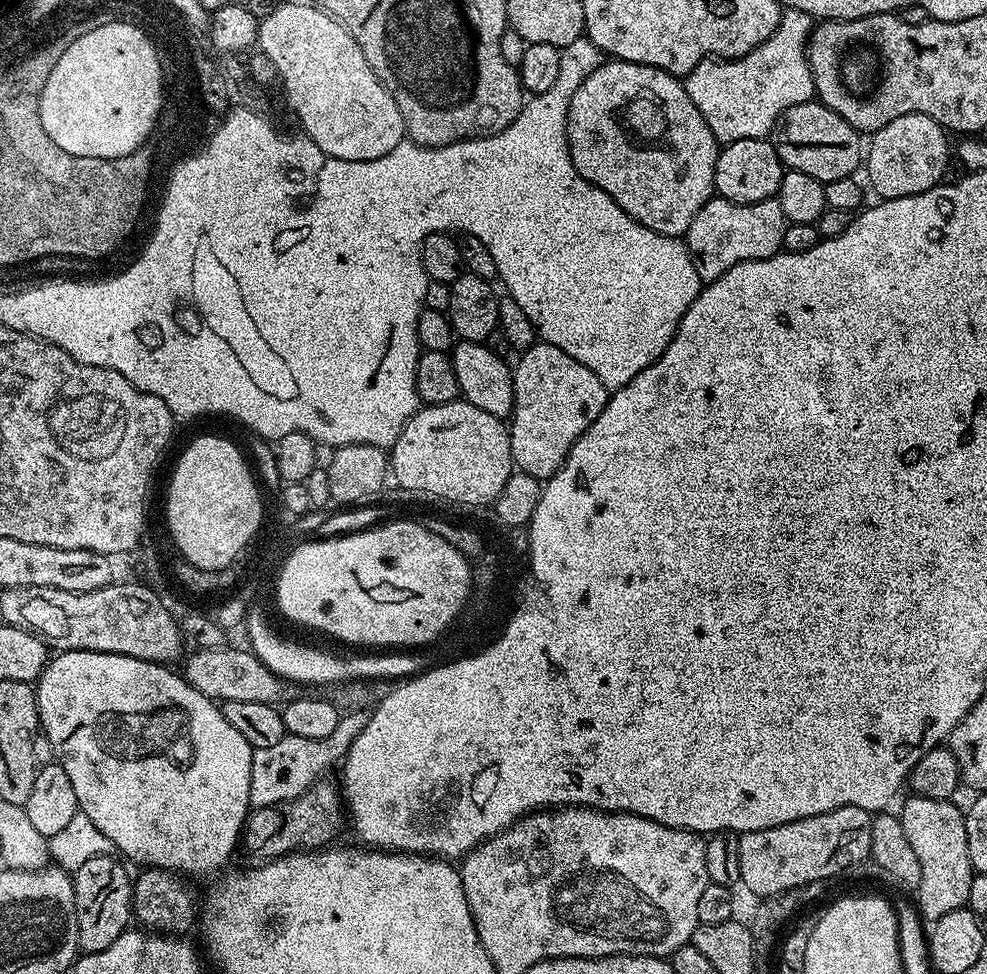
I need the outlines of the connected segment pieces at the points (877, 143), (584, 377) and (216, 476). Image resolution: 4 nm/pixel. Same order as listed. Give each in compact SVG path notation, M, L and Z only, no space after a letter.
M917 112L894 118L894 122L871 133L872 145L866 148L866 168L868 164L868 180L877 197L880 200L906 198L935 188L950 157L948 139L949 133L938 121Z
M537 342L525 352L519 353L518 359L520 361L514 364L512 374L516 395L516 406L510 417L512 462L519 471L544 482L564 465L574 442L578 442L578 438L586 434L598 414L602 414L610 392L602 382L598 382L598 374L594 374L594 370L586 370L582 362L574 362L574 358L570 358L570 354L562 354L558 346Z
M200 436L184 448L184 453L176 460L172 481L168 484L168 531L167 535L179 542L184 552L193 556L197 564L208 570L222 562L232 560L240 546L254 532L258 518L265 518L266 510L260 505L261 485L253 469L244 461L240 448L224 436Z

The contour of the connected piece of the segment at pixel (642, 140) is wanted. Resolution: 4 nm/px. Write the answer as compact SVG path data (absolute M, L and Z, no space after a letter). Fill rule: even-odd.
M609 59L600 64L570 102L568 111L570 158L582 178L598 190L610 194L630 218L663 236L683 237L694 214L714 195L714 170L718 155L716 135L690 102L683 83L677 77L649 64Z

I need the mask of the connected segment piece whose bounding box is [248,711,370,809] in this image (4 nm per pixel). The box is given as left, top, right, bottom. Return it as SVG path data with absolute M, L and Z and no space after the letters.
M354 711L343 713L337 725L337 729L333 731L327 738L305 738L298 735L290 735L285 733L281 741L273 746L264 746L253 749L251 758L251 788L250 798L248 799L249 805L253 809L269 808L283 805L282 802L289 803L301 796L302 793L309 790L312 785L318 780L325 772L326 768L330 767L335 761L341 761L348 753L353 740L366 728L369 722L370 714L364 711Z

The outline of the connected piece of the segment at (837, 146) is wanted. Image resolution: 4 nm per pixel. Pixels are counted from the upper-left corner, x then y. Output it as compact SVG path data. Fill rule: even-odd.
M813 98L798 106L790 106L776 120L774 143L778 158L785 169L802 174L810 174L810 178L818 178L829 184L838 178L846 178L855 173L855 168L862 164L861 133L846 122L834 110Z

